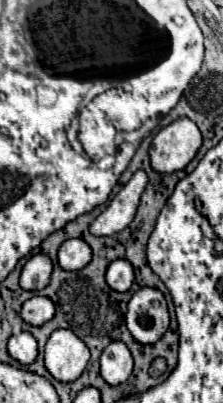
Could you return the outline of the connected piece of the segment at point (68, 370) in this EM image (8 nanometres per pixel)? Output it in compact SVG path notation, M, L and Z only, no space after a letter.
M58 328L50 334L46 342L44 364L48 372L60 382L76 380L90 360L90 350L74 332L66 328Z

